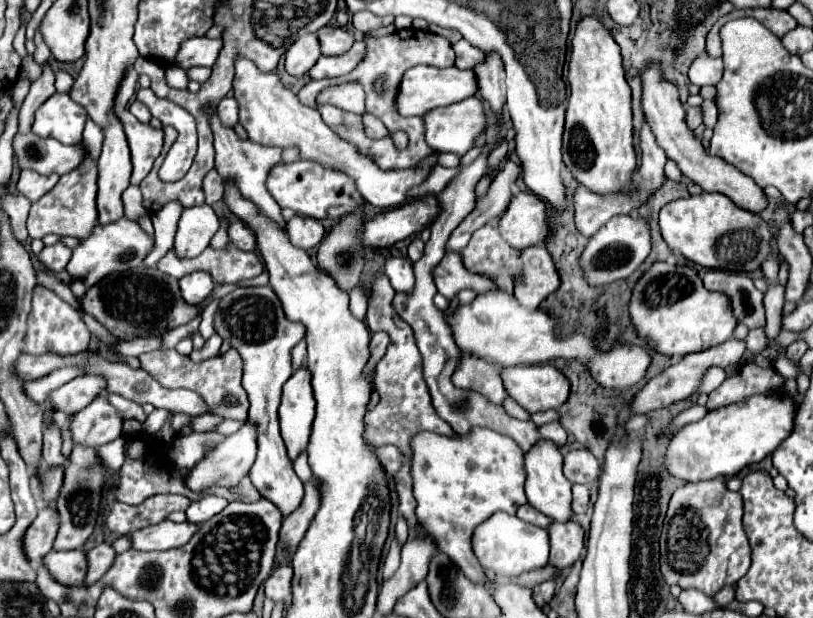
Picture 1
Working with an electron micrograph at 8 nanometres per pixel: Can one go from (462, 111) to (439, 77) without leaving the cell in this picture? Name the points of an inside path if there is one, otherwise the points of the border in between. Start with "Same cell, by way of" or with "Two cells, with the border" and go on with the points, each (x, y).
Two cells, with the border (422, 117), (428, 114), (429, 110), (433, 110), (433, 108), (449, 106), (449, 104), (461, 102), (461, 100), (466, 100), (477, 94)

